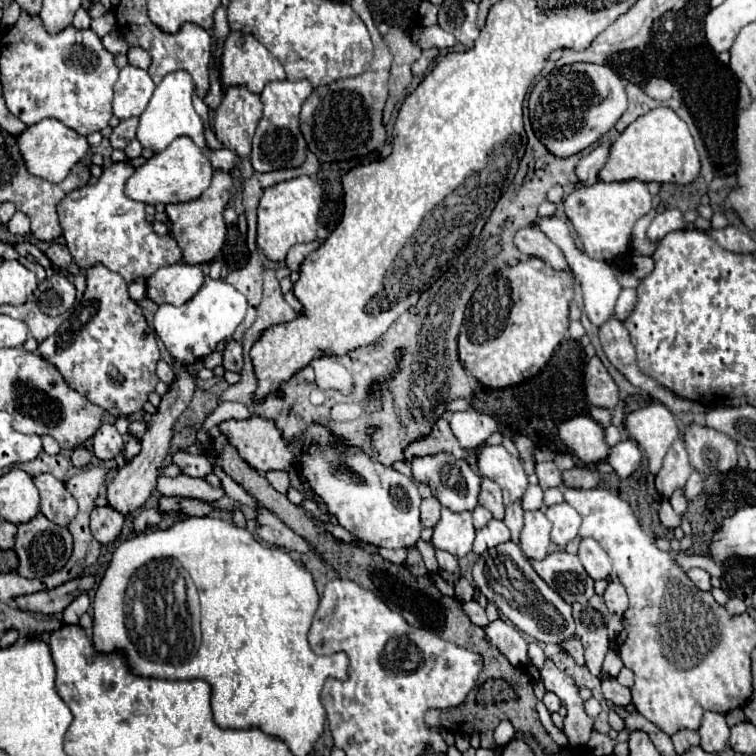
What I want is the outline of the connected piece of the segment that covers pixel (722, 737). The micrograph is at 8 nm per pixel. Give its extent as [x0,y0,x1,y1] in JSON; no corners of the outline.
[700,711,730,753]

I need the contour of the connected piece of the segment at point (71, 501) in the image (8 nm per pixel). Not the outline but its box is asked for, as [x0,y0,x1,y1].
[34,473,78,527]

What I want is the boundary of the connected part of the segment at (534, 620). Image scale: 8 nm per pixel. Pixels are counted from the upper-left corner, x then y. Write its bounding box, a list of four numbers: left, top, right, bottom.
[474,541,574,643]

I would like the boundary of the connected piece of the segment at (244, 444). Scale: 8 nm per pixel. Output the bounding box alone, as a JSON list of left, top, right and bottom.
[218,417,296,473]

